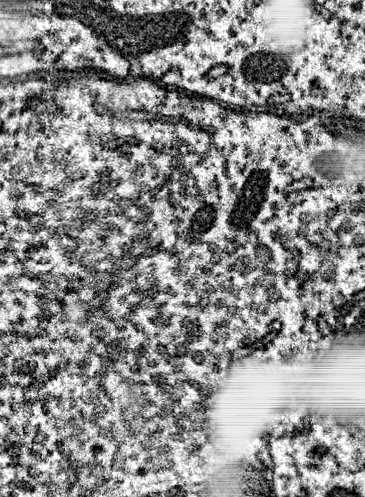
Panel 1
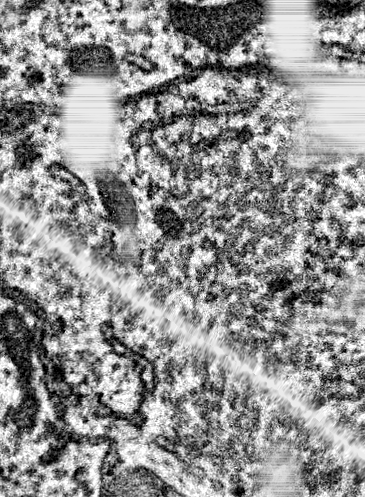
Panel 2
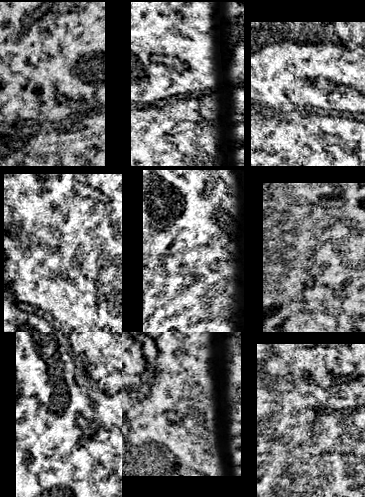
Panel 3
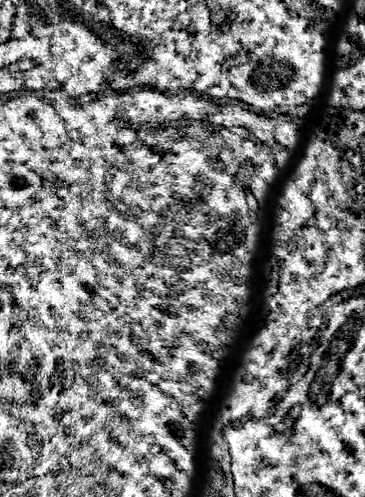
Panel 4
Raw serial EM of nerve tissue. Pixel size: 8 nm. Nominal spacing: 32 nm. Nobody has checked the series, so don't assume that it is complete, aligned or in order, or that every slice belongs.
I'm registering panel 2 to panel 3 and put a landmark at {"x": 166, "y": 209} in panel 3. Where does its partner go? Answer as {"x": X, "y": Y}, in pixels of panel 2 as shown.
{"x": 119, "y": 208}

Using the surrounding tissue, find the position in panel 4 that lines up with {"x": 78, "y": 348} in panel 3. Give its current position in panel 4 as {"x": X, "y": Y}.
{"x": 306, "y": 340}

